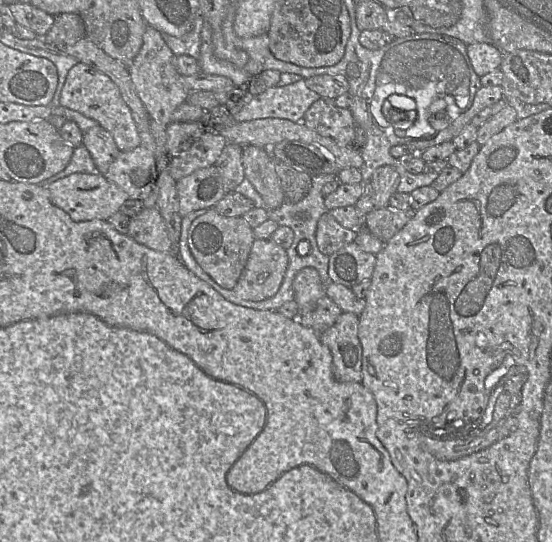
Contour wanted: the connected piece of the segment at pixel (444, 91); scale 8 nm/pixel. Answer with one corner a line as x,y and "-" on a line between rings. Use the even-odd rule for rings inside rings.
350,17
350,24
351,24
351,36
350,36
349,41
346,45
345,55
343,56
341,61
339,61
337,64
333,65
333,66
323,67
323,69
324,69
325,75
342,75
347,79
347,81
349,83
348,93
352,96
351,105
348,109
351,111
357,127
360,127
360,128
365,130
365,143
364,143
364,146
360,149
360,154
361,154
361,156
363,158
363,162
364,162
363,166
360,169
361,175
362,175
361,183
363,183
363,188
364,188
365,183
369,183
371,181
373,172
377,168
379,168
381,166
384,166
384,165
392,166
398,172
398,174
400,176
400,182
399,182
397,191
400,192
400,193
410,194
412,191
414,191
415,189
417,189
419,187
432,186
432,183
435,181
435,179
439,175
438,173
434,173
434,172
429,172
429,173
422,172
420,174
410,173
399,162
398,159
394,158
390,154
390,149
394,145
403,145
403,144
406,144
407,142
411,141
411,140
430,138
430,137
435,135
436,131
429,124
429,107
431,106
431,104
435,100
443,98
446,101
446,108
445,108
444,112
450,118
450,124
452,124
452,122
461,113
460,109
464,111
471,105
476,92
483,85
481,84
480,77
474,71
473,66
470,62
469,56
467,54
467,46
462,41
460,41
459,39
456,39
456,38
453,38
453,37
450,37
450,36
447,36
447,35
424,33
424,34
412,34
410,36
406,36
406,37
402,37
402,38
395,38
393,40
393,42
391,42
389,45
387,45
387,46
385,46
385,47
383,47
379,50
369,50
369,49
363,47
360,43
361,31
359,30
358,26
356,26
354,17
-
391,95
402,95
402,96
406,96
406,97
409,97
409,98
413,99
416,102
416,112
415,111
410,111
410,112
407,112
407,113
403,113
401,110
399,110
395,106
391,106
392,101
394,101
396,99
396,98
394,98
392,100
388,99
388,97
391,96
-
393,110
400,111
400,113
402,115
402,122
401,123
397,123
395,120
392,120
391,116
393,115
393,112
392,112
-
401,124
403,126
403,131
402,132
398,131
398,126
397,126
397,125
401,125

